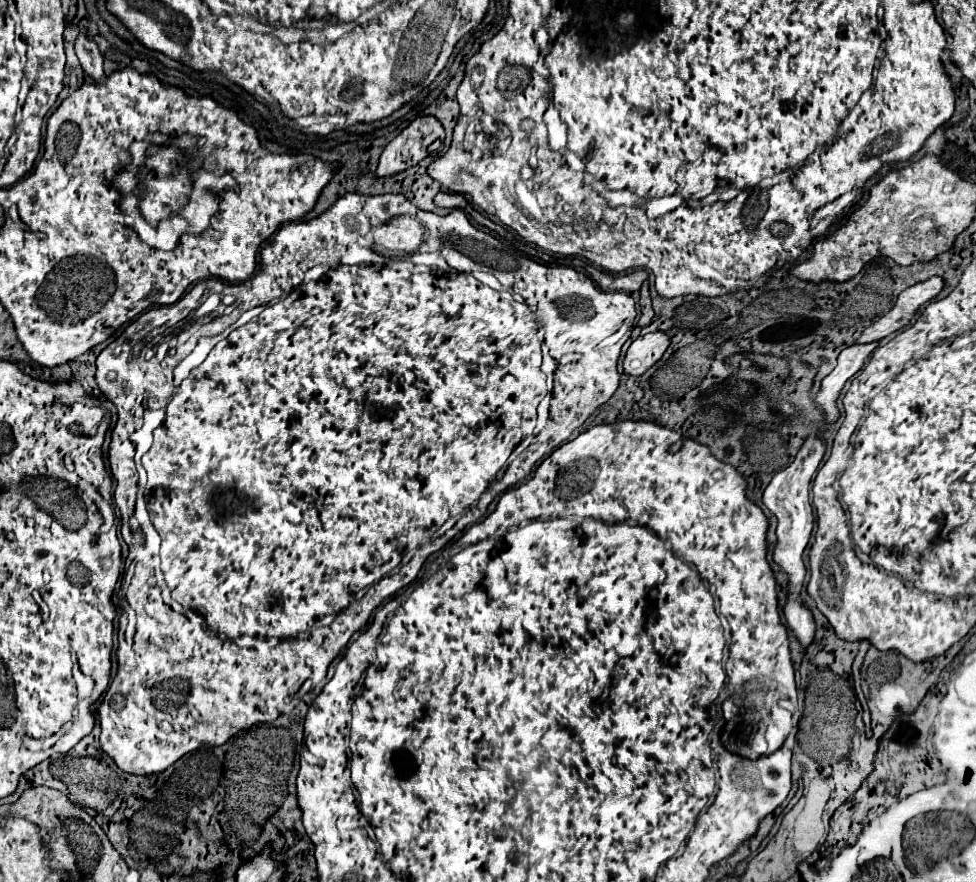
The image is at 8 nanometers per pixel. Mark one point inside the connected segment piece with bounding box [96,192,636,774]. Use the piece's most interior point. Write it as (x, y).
(345, 424)

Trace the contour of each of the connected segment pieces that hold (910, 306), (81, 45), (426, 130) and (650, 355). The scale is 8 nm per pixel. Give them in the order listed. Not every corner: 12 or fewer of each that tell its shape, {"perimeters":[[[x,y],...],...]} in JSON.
{"perimeters":[[[934,278],[906,288],[894,308],[868,326],[856,344],[878,342],[912,320],[944,286]],[[78,36],[76,56],[84,74],[104,76],[102,54],[86,36]],[[416,118],[384,148],[378,176],[396,176],[428,156],[444,128]],[[638,336],[626,352],[624,372],[644,374],[662,358],[670,338]]]}

